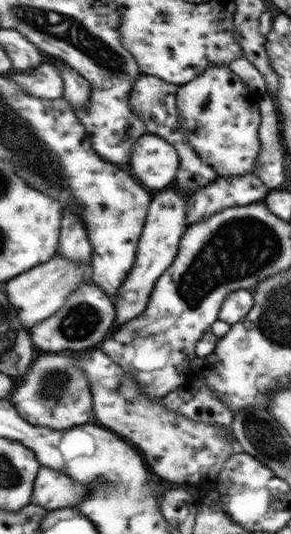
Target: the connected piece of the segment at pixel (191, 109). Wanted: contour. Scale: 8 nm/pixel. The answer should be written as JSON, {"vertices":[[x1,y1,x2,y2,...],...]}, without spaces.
{"vertices":[[227,63,206,67,174,94,184,138,200,159,206,159,204,163,218,176,253,174,260,148,257,106,260,95,247,89]]}

